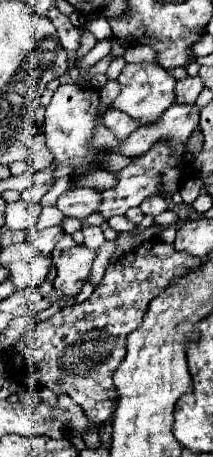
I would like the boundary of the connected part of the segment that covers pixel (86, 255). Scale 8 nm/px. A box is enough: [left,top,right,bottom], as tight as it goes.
[52,234,96,298]

